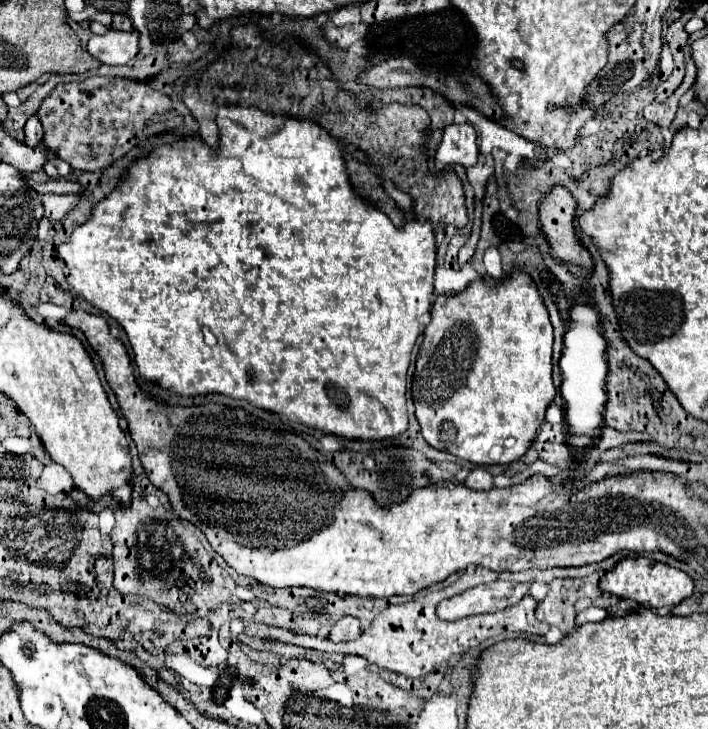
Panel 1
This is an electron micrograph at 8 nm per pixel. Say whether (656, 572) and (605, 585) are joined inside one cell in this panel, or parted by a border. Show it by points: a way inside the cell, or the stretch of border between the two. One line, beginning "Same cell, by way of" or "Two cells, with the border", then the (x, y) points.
Same cell, by way of (659, 580), (639, 582), (629, 592)

